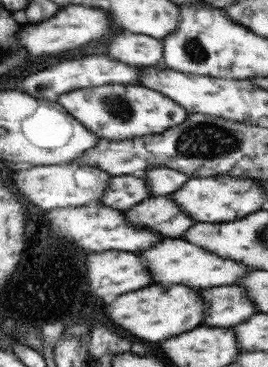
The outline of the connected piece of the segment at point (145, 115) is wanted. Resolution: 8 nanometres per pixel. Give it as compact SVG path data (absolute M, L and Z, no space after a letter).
M107 84L81 88L61 95L58 101L91 132L107 140L127 140L149 134L162 134L183 124L189 116L176 100L157 89L139 84Z

